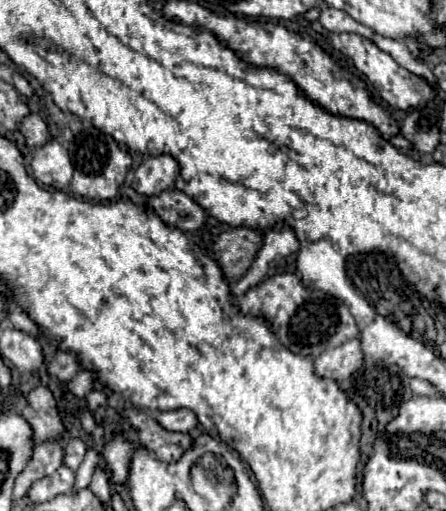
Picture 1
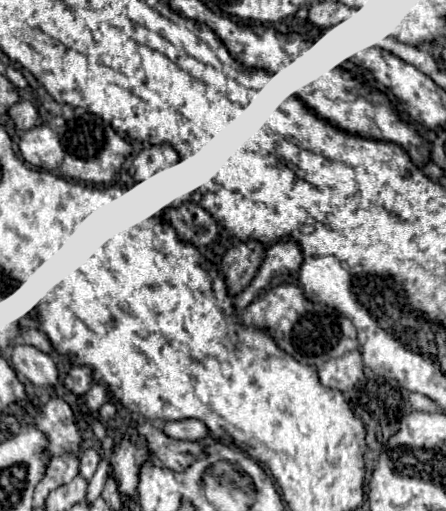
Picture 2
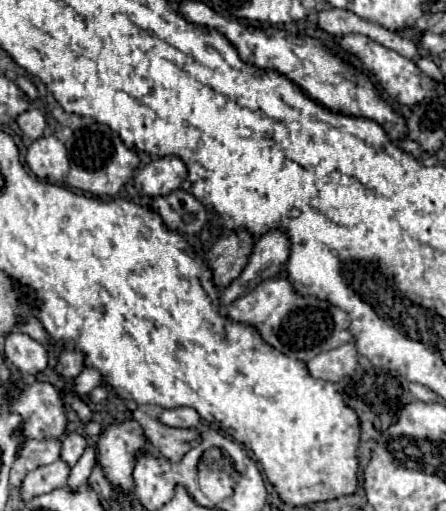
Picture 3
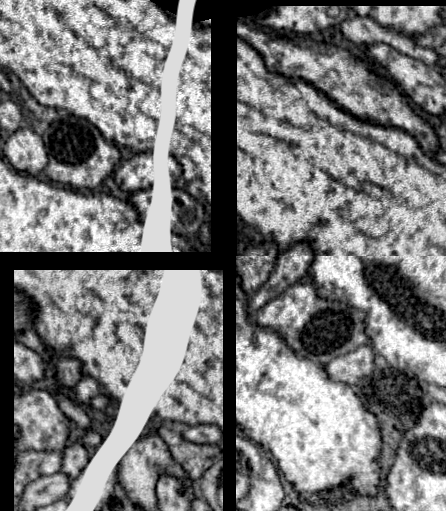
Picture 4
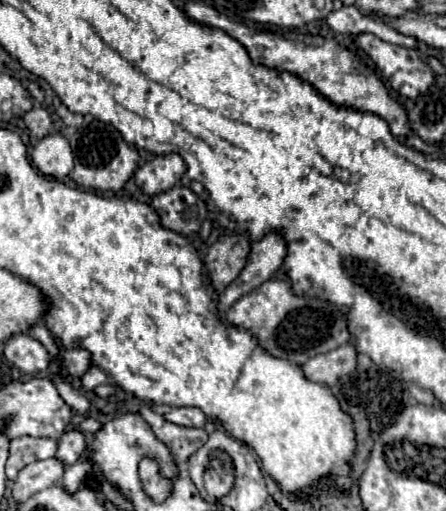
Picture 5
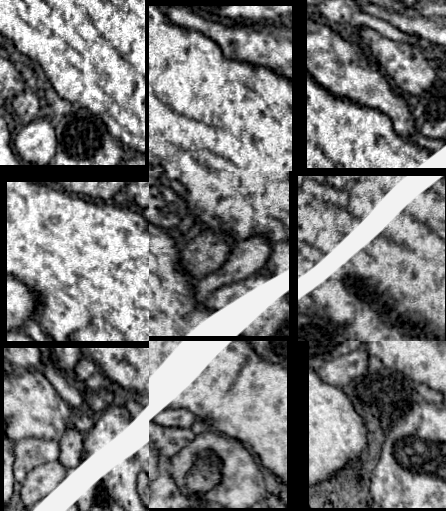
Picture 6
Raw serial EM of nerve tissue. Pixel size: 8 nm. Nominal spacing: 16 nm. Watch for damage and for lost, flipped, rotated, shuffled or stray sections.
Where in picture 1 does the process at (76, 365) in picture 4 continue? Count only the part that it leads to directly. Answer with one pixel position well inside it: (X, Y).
(64, 366)

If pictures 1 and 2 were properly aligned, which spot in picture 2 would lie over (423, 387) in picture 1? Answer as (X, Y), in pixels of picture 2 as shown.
(424, 402)

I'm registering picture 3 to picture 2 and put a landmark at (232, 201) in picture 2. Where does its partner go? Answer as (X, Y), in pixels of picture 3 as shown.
(223, 188)

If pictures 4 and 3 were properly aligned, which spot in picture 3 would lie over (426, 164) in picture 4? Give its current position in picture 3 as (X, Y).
(394, 153)

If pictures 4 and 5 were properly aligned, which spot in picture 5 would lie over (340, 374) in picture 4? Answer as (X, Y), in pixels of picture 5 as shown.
(320, 373)

